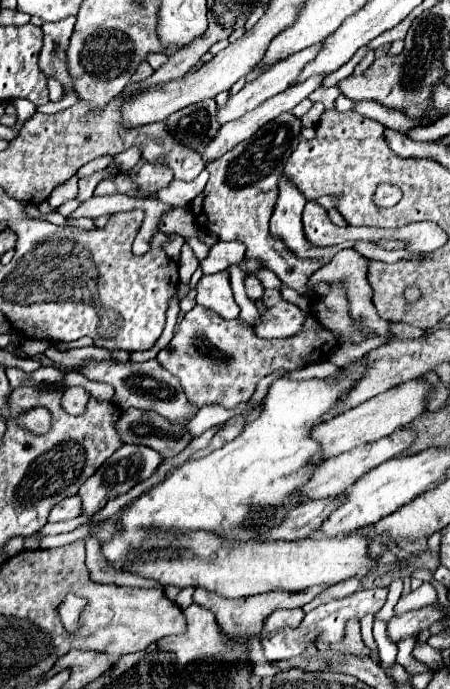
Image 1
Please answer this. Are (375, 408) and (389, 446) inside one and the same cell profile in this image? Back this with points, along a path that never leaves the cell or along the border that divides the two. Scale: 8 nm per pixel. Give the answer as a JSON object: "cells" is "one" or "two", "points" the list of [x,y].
{"cells":"two","points":[[319,461],[327,461],[332,457],[350,451],[350,449],[354,449],[354,447],[378,441],[378,439],[383,439],[398,429],[409,426]]}

